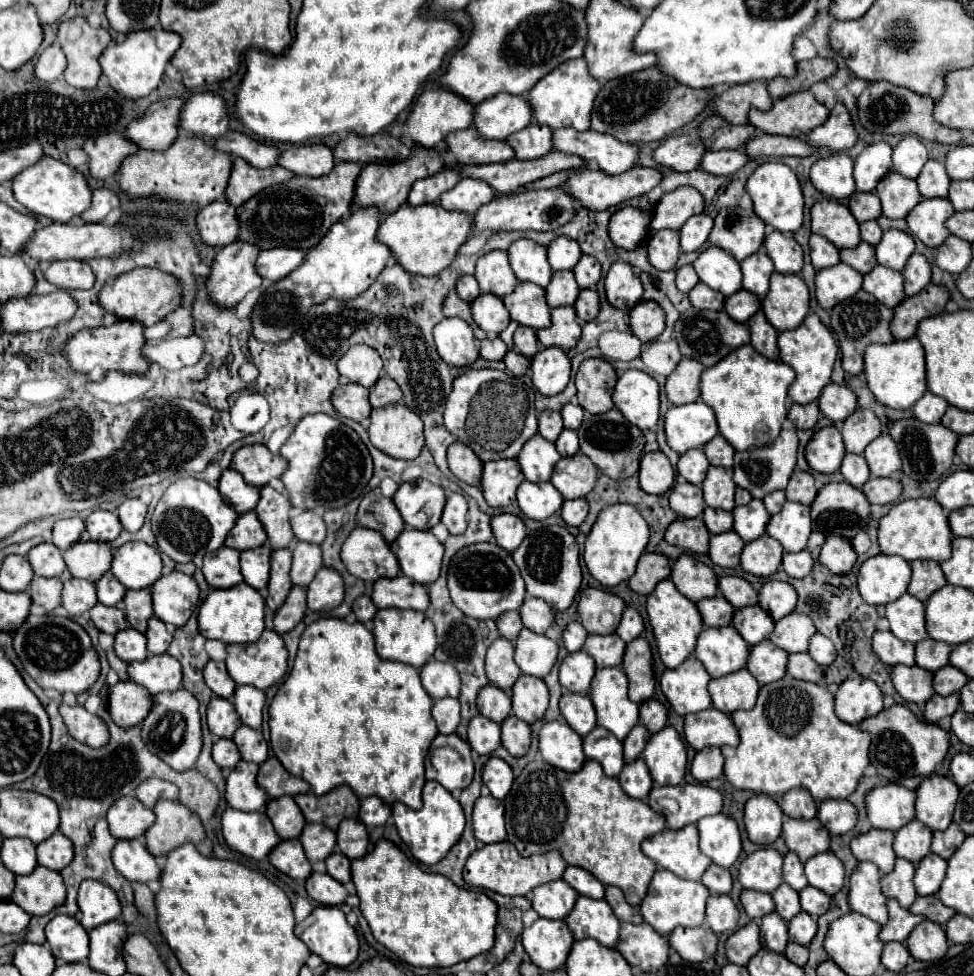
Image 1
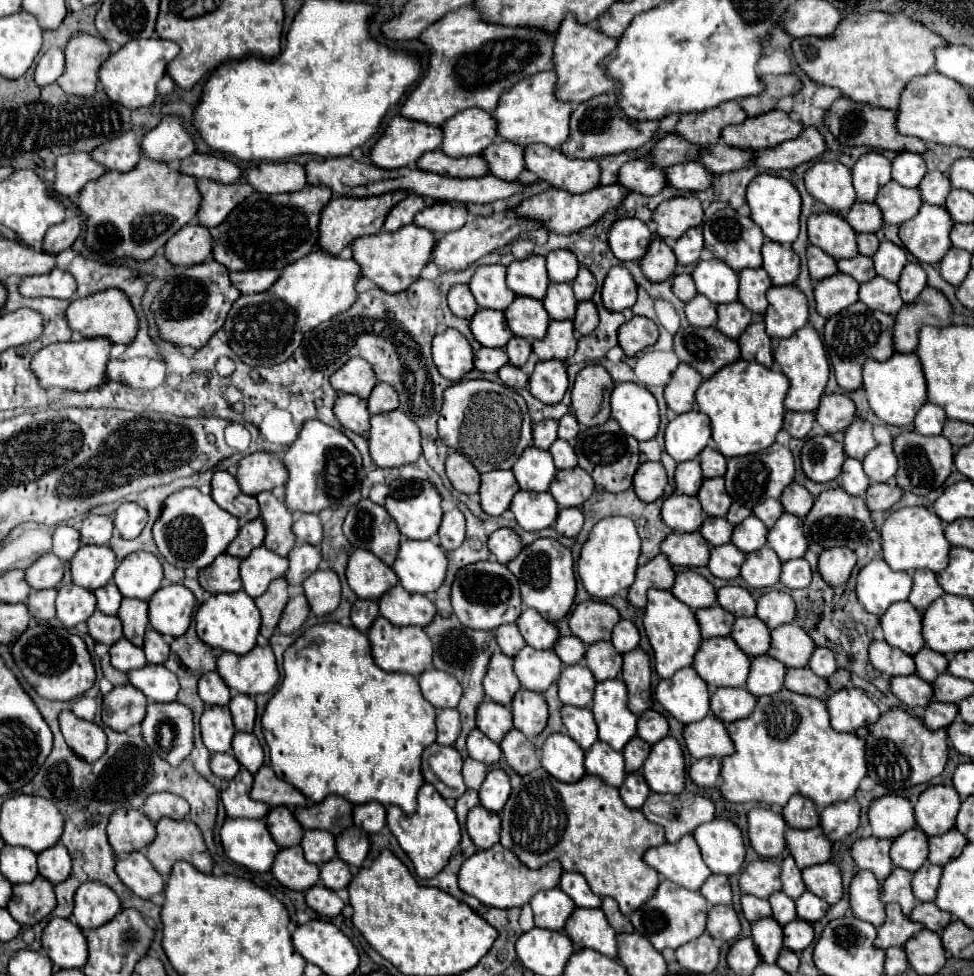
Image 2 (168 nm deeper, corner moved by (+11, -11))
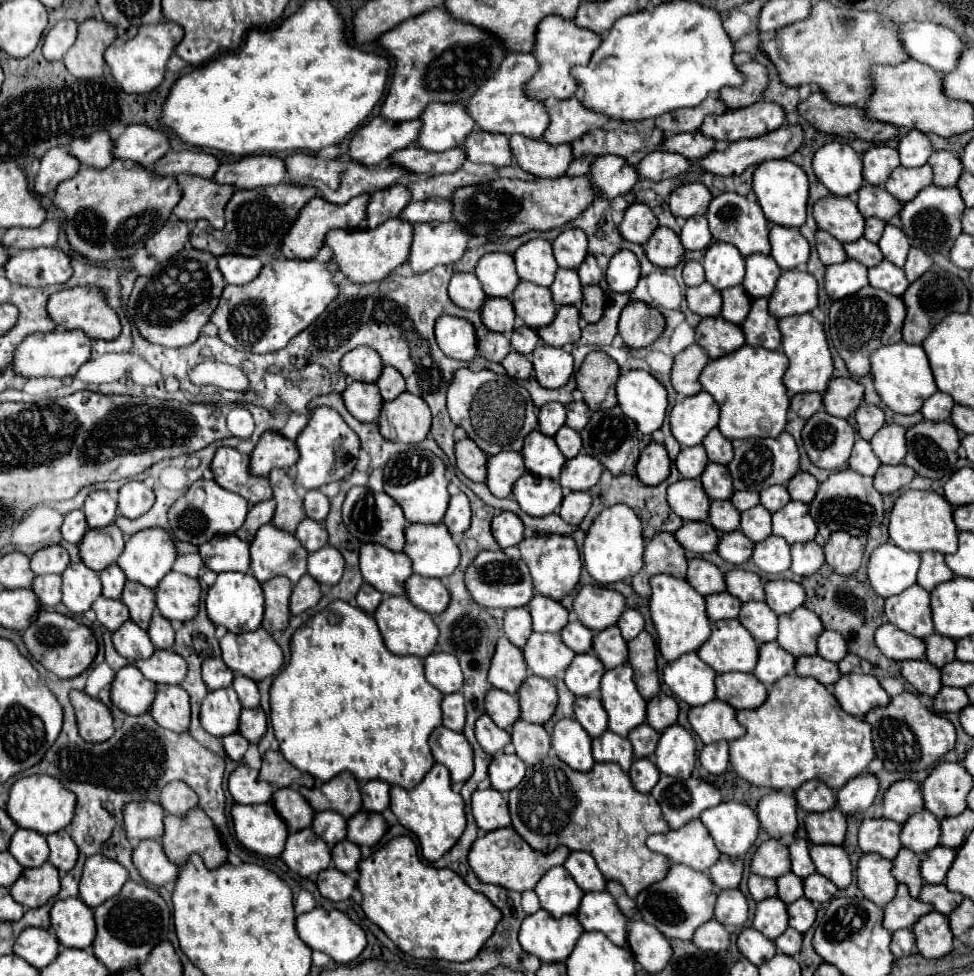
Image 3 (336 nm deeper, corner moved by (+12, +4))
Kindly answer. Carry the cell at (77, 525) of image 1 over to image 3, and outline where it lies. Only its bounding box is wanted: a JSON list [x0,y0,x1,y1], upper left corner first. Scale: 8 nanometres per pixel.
[61,511,89,543]

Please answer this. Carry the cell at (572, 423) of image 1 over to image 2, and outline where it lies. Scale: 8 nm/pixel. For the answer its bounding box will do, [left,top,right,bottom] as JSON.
[558,414,580,440]

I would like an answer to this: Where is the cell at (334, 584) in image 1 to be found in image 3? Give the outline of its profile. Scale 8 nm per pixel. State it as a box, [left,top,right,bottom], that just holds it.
[307,545,345,585]

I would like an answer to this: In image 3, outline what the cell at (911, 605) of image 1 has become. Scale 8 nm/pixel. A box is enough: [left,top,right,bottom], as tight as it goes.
[885,583,935,639]

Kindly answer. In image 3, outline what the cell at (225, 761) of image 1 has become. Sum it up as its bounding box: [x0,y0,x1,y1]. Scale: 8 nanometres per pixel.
[221,733,249,761]

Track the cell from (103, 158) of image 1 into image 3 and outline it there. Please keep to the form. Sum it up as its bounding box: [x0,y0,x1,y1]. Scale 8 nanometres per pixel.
[33,149,79,195]

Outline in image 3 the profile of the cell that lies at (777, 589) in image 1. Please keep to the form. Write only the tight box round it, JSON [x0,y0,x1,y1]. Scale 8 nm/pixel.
[765,579,805,615]

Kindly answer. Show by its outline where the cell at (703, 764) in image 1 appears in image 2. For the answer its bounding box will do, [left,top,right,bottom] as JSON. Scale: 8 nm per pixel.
[690,758,720,788]

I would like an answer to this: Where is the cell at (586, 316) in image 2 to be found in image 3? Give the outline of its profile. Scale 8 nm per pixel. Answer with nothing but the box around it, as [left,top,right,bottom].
[581,285,605,323]

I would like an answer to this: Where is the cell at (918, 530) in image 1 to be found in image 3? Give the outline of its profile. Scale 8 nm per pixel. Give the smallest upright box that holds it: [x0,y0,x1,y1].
[889,491,957,555]

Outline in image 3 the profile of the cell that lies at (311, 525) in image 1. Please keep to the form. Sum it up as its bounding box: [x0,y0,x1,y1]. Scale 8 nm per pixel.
[305,489,329,521]

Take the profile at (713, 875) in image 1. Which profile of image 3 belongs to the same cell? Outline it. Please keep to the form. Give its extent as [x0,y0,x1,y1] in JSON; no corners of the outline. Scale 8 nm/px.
[709,855,743,889]

